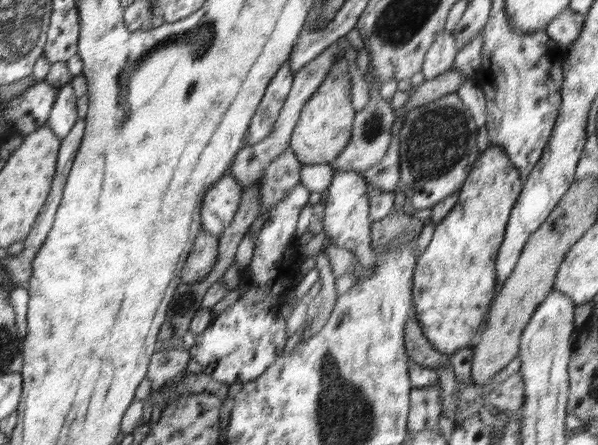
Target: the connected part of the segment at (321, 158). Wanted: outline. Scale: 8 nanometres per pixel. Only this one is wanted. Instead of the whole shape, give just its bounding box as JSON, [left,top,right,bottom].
[289,56,355,165]

